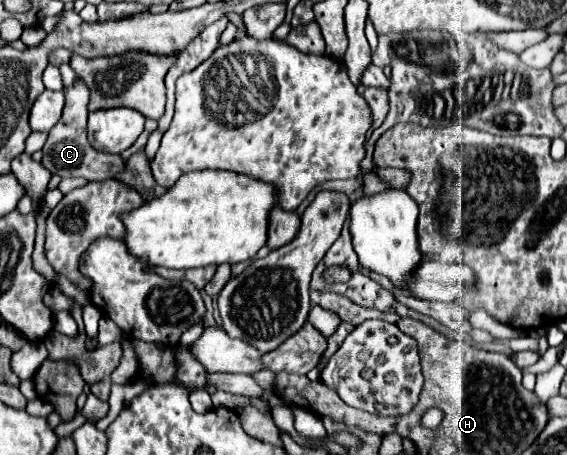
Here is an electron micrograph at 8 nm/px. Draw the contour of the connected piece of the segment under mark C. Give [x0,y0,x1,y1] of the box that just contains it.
[42,79,124,181]

